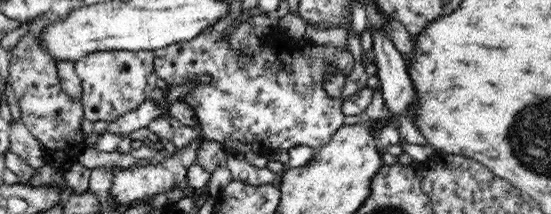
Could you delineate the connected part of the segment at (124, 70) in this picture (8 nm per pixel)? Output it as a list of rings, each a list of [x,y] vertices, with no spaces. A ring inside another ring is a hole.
[[[152,50],[138,51],[95,51],[74,62],[74,67],[82,80],[83,117],[90,122],[112,122],[126,113],[138,109],[143,101],[150,98],[156,89],[158,76],[152,64]]]

